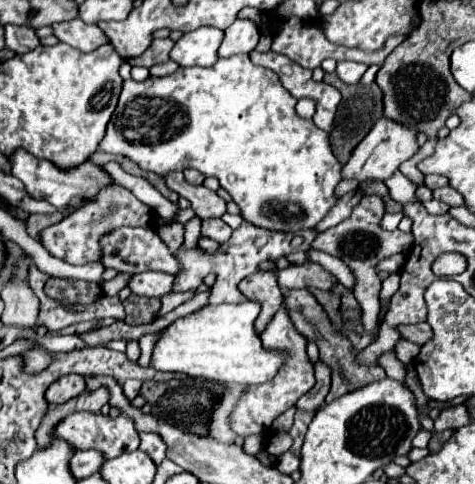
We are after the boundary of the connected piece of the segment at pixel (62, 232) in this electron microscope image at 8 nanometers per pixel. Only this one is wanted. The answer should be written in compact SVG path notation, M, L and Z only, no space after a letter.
M108 185L108 189L102 189L92 197L86 207L76 209L74 213L66 215L60 223L48 227L42 231L42 245L58 259L70 263L70 265L86 265L102 259L102 247L100 237L112 233L118 227L156 227L156 215L154 211L138 201L132 191L128 191L122 185Z

